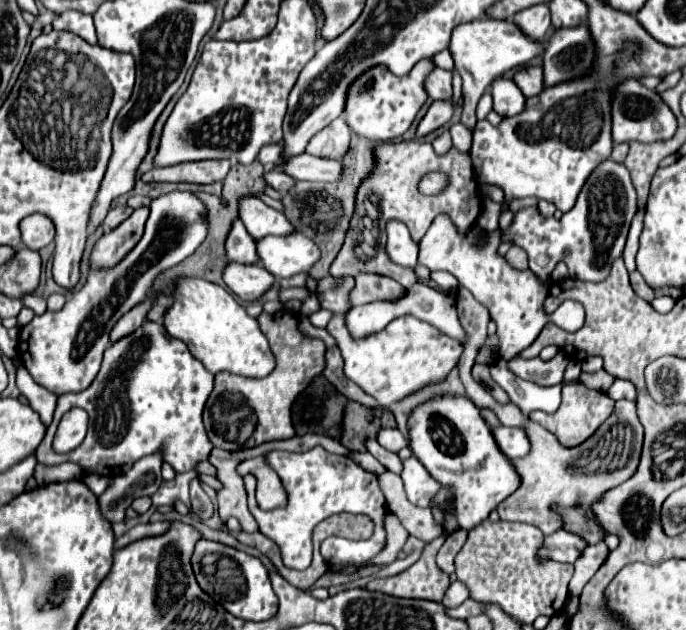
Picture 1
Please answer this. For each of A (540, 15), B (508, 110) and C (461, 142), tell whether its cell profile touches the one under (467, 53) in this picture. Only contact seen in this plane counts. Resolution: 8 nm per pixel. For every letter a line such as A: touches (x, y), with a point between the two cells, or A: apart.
A: touches (525, 33)
B: touches (494, 80)
C: touches (466, 126)

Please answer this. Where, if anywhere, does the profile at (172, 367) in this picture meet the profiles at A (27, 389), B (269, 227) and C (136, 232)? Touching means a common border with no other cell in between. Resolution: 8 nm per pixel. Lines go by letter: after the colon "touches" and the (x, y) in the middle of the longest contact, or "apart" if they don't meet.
A: touches (54, 411)
B: apart
C: apart

